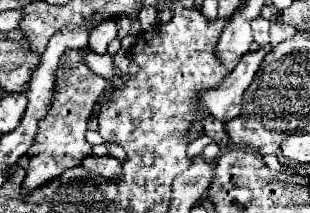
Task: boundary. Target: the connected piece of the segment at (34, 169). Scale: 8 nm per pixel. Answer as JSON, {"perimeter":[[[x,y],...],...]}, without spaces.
{"perimeter":[[[72,51],[70,55],[62,57],[60,69],[56,73],[56,83],[54,83],[54,99],[50,103],[46,117],[38,121],[38,133],[34,137],[32,147],[26,151],[28,167],[22,183],[26,191],[34,191],[36,187],[50,183],[52,179],[62,175],[62,171],[82,165],[82,161],[92,155],[92,145],[86,141],[84,133],[88,129],[90,113],[98,97],[106,93],[108,83],[110,83],[108,79],[92,73],[86,67],[84,55],[78,55],[76,51]]]}

